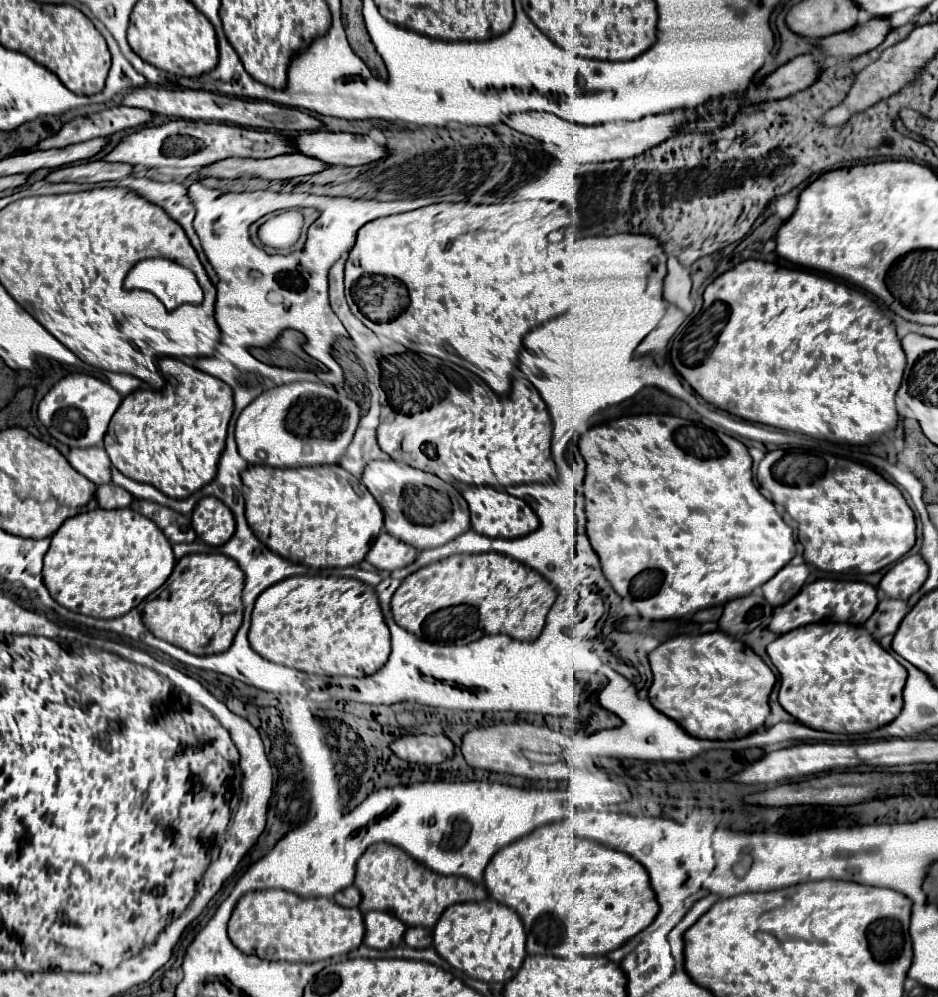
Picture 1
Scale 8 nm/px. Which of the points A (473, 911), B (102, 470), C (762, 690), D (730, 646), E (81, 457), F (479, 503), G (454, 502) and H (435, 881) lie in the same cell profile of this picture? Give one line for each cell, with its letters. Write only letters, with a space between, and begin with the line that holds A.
A
B E
C D
F
G
H

